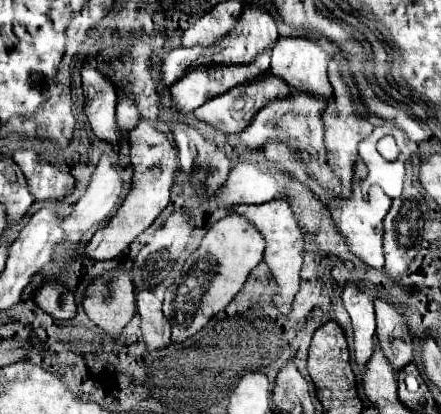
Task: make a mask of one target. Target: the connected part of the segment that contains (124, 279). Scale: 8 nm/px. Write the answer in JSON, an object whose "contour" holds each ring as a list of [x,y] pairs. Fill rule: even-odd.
{"contour":[[[119,267],[109,275],[115,279],[113,283],[97,281],[89,285],[87,299],[83,301],[83,309],[97,327],[117,337],[135,315],[137,305],[135,305],[135,293],[129,273],[123,267]],[[101,293],[111,293],[111,297],[103,299]]]}

